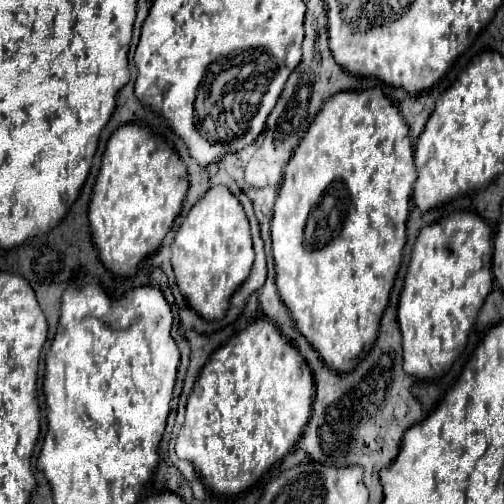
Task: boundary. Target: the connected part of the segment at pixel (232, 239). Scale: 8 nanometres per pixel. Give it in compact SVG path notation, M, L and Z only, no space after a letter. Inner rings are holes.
M213 186L191 208L171 244L175 282L187 304L205 320L221 320L229 308L231 294L245 282L255 260L249 220L237 196L225 186Z

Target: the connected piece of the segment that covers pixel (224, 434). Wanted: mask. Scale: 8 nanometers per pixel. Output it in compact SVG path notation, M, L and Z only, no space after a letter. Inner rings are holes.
M257 318L225 346L221 346L203 366L189 396L185 422L177 436L175 450L179 458L193 464L213 494L229 498L239 496L295 448L311 416L313 398L313 376L303 356L299 356L299 350L285 336L281 336L273 320Z

